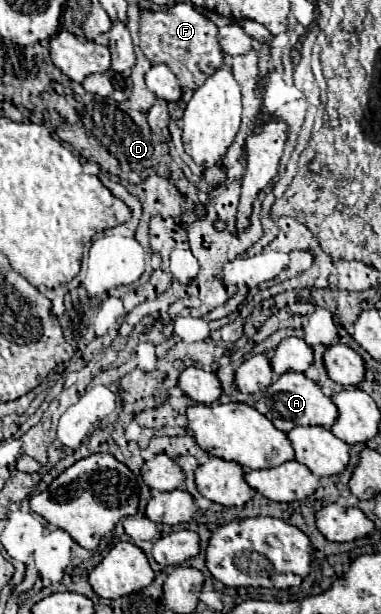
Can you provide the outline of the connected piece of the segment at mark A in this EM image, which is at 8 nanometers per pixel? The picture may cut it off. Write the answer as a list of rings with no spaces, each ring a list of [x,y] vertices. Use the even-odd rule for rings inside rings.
[[[287,372],[281,374],[275,384],[271,384],[265,392],[259,394],[257,402],[255,402],[255,410],[261,412],[263,416],[267,416],[273,426],[281,432],[289,432],[295,426],[323,426],[323,428],[331,428],[331,424],[337,418],[337,408],[331,402],[331,398],[327,398],[319,386],[305,378],[299,372]]]

